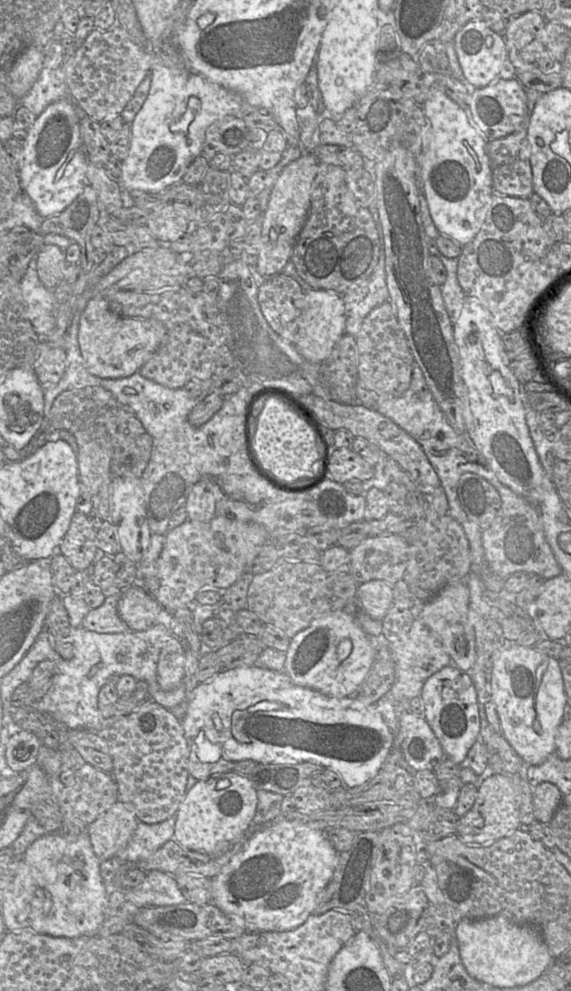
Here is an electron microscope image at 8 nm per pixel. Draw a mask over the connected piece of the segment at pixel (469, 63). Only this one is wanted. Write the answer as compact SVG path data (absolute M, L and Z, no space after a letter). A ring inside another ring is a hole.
M471 20L455 35L454 47L466 83L470 88L483 88L499 78L507 56L507 46L503 34L498 34L481 20Z

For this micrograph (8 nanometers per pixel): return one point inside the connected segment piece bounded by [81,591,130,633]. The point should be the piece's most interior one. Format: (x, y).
(105, 619)

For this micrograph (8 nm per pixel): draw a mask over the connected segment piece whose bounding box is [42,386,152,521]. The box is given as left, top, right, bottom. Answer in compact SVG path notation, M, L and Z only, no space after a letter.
M87 386L62 392L54 401L47 429L44 436L51 435L54 431L65 430L72 434L78 444L77 460L79 481L88 488L93 509L103 521L111 519L112 500L111 484L114 478L141 478L151 456L152 437L146 431L141 421L132 412L124 410L117 402L114 395L102 386Z

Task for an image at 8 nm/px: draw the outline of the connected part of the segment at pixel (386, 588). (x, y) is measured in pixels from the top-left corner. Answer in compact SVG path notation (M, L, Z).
M379 579L361 583L357 587L356 599L371 618L382 621L394 602L393 586Z

